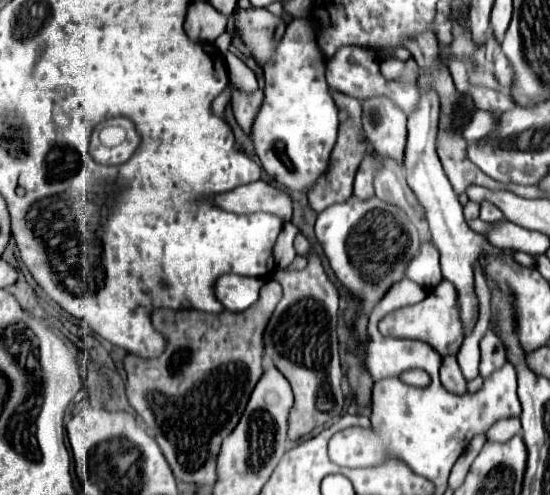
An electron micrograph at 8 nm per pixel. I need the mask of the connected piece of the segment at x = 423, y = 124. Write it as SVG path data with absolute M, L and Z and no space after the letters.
M422 93L418 109L408 117L408 145L406 145L406 179L414 195L418 197L418 203L424 207L432 243L440 251L440 265L444 279L452 281L458 289L458 301L460 301L460 313L464 321L466 333L474 329L476 317L478 317L478 297L474 293L474 271L472 265L478 257L484 257L488 253L496 253L498 249L492 247L488 241L484 241L482 235L474 233L462 215L462 205L458 201L458 195L454 193L448 177L444 175L442 163L436 155L436 133L438 133L438 95L436 93Z

